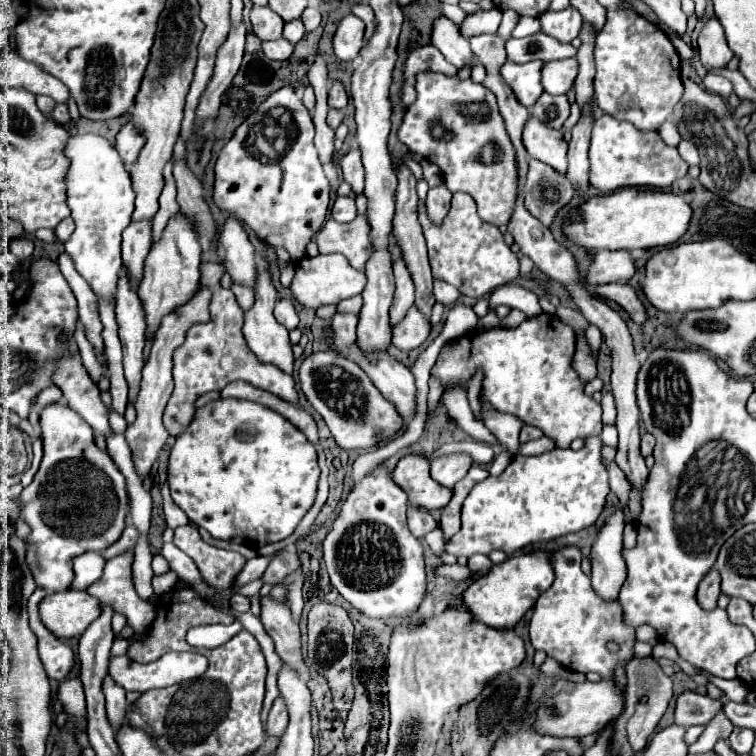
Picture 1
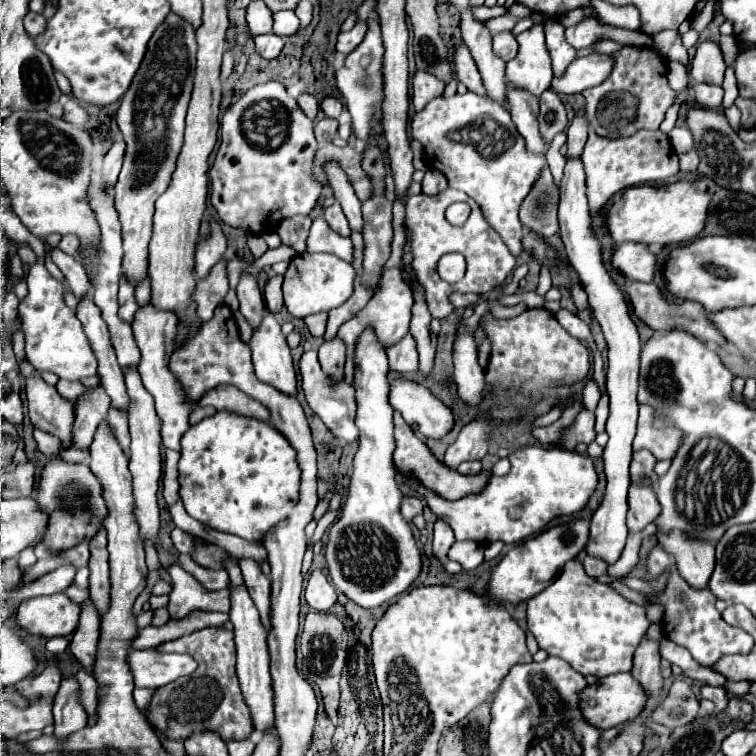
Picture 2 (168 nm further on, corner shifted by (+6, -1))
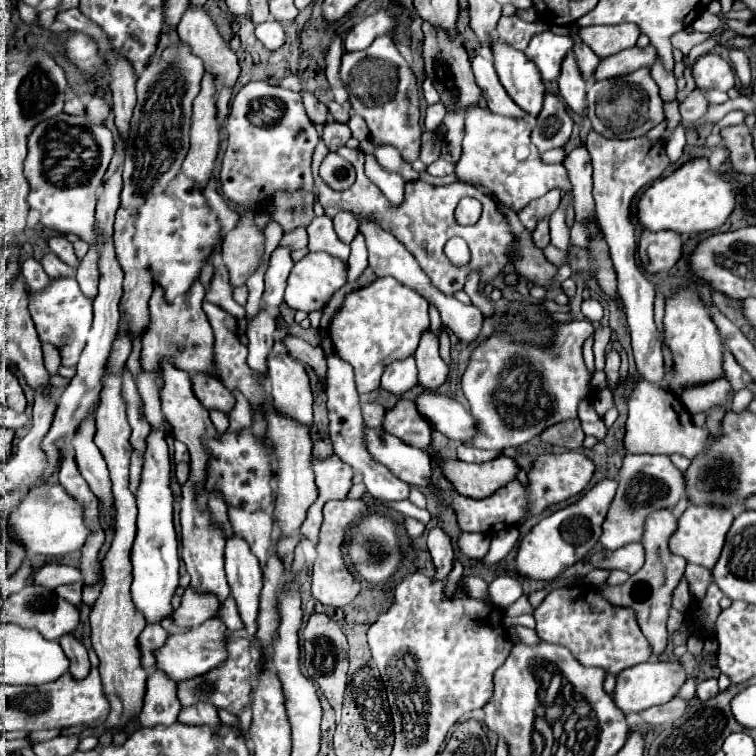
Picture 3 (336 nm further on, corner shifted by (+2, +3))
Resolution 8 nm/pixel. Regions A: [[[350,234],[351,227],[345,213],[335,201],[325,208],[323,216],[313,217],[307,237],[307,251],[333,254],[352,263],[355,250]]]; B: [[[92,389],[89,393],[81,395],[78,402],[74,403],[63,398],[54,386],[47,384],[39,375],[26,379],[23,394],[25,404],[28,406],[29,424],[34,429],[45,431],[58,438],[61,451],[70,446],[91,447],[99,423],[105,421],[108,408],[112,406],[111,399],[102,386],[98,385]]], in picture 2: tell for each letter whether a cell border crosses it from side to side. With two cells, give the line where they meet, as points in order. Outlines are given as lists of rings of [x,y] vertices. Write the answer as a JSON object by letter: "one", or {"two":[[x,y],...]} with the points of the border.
{"A":{"two":[[323,216],[326,223],[337,234],[349,237]]},"B":{"two":[[74,403],[75,417],[71,428],[71,443],[73,445]]}}

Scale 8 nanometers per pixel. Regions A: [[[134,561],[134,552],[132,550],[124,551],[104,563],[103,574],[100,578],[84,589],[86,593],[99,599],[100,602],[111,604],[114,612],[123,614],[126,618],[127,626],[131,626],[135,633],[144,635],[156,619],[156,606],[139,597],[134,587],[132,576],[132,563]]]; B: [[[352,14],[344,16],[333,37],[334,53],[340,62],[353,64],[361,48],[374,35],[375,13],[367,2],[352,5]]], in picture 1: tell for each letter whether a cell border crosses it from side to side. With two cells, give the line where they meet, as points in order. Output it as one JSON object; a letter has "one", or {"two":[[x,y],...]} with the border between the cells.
{"A":"one","B":{"two":[[351,14],[358,16],[364,22],[363,40],[365,42]]}}

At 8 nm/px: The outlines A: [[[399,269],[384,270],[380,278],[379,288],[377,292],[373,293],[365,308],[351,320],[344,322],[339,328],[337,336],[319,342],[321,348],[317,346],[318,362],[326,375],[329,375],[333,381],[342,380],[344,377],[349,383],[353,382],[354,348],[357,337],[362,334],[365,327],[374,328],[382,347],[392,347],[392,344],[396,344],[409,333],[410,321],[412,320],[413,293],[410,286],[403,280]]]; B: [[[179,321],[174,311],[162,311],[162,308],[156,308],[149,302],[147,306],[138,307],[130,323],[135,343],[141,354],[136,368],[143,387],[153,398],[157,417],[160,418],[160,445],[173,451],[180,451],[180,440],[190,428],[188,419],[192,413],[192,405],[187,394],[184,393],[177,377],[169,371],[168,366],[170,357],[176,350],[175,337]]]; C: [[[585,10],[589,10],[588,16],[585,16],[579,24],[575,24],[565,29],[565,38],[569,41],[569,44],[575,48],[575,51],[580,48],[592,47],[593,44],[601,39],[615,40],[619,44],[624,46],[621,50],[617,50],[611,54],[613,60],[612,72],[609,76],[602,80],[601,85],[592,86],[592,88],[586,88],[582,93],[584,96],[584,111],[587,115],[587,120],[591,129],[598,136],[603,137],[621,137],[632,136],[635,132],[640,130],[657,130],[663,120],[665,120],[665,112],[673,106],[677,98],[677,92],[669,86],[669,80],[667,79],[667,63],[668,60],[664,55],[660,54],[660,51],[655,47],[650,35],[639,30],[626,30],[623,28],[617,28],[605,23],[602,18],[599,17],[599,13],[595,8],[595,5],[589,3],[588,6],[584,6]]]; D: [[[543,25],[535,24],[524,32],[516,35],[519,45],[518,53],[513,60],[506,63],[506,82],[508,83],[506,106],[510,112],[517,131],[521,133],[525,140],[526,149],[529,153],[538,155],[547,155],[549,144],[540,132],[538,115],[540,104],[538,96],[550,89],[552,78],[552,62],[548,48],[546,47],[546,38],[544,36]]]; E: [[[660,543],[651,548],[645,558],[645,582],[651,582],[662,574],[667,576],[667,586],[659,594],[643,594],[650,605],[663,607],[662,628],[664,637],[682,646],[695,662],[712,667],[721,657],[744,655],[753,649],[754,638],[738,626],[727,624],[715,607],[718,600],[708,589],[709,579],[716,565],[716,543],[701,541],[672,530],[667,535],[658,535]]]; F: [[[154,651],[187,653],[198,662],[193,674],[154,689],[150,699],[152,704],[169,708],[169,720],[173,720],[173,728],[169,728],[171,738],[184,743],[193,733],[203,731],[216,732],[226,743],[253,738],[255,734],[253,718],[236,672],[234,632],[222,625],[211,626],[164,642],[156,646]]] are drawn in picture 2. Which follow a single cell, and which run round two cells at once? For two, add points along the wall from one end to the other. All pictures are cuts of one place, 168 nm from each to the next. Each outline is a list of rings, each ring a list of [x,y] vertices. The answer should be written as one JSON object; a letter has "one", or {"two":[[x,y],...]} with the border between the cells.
{"A":{"two":[[336,336],[342,340],[346,348],[346,358],[343,366],[344,376]]},"B":"one","C":{"two":[[623,44],[643,43],[651,47]]},"D":{"two":[[508,87],[523,88],[537,97]]},"E":{"two":[[660,542],[660,545],[673,561],[673,566],[678,573],[693,587],[707,589]]},"F":"one"}

